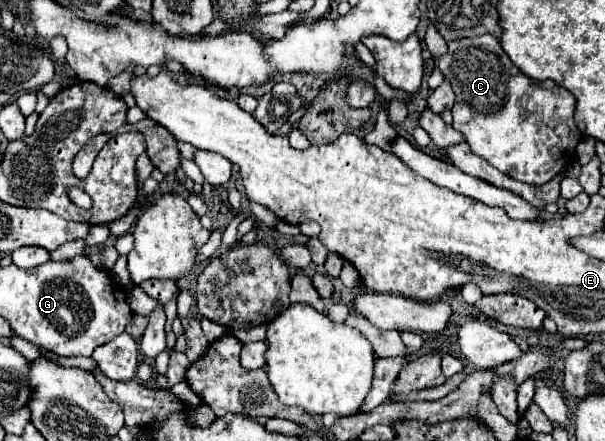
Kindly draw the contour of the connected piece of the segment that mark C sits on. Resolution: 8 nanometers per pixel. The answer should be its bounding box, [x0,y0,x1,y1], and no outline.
[432,34,582,186]

